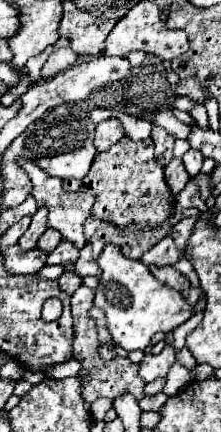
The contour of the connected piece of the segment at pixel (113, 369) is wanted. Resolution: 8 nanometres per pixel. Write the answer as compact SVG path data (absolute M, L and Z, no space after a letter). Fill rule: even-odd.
M81 285L79 291L75 291L71 295L71 309L73 309L73 323L75 323L75 337L73 337L73 359L77 359L81 363L81 371L79 371L79 379L83 381L87 375L87 383L81 383L81 397L87 403L93 403L99 397L109 397L109 399L117 399L125 393L131 393L137 401L141 401L145 397L143 389L145 389L145 381L139 379L137 375L137 363L129 361L127 357L115 355L111 361L103 361L99 357L97 345L99 339L97 335L97 323L93 317L89 317L89 309L93 307L93 289Z

